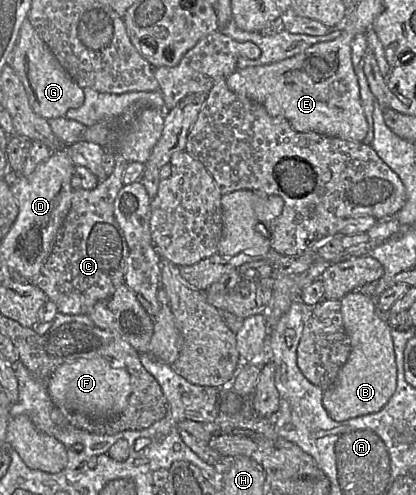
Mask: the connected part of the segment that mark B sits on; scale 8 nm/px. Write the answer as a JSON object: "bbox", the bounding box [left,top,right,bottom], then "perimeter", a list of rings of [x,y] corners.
{"bbox":[322,291,397,421],"perimeter":[[[352,291],[340,301],[343,324],[350,339],[351,352],[334,383],[324,391],[322,403],[333,420],[347,421],[376,413],[387,404],[397,387],[397,365],[391,328],[386,320],[378,315],[377,300]]]}

